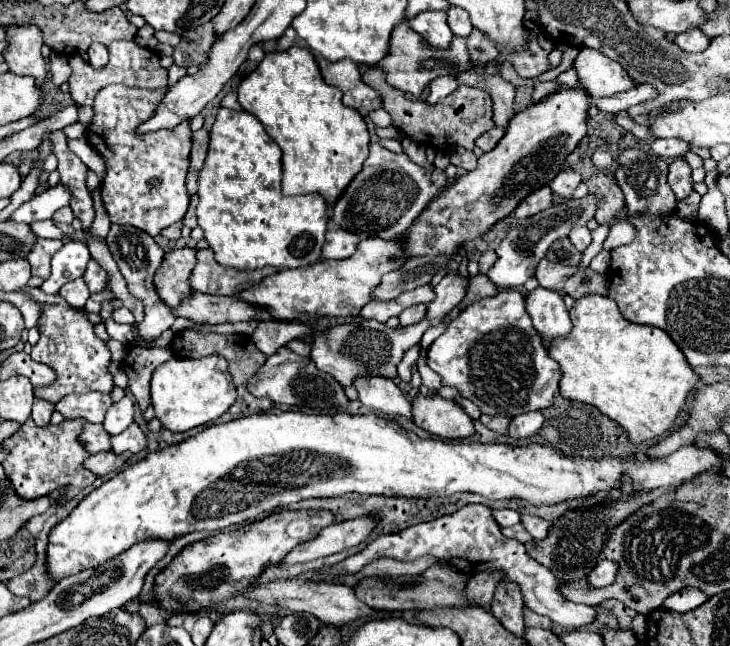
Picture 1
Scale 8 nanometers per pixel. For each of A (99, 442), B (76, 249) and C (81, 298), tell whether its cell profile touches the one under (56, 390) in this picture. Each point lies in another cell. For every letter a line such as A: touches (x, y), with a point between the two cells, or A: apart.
A: apart
B: touches (47, 292)
C: touches (68, 303)

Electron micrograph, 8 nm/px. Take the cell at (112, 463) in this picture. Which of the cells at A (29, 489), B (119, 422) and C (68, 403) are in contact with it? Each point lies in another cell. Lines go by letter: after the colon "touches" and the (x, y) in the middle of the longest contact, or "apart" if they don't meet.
A: touches (87, 468)
B: apart
C: apart

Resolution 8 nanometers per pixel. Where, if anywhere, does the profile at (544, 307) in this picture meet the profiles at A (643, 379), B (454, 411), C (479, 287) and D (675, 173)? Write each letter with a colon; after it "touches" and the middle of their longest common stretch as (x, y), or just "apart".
A: touches (568, 333)
B: apart
C: apart
D: apart

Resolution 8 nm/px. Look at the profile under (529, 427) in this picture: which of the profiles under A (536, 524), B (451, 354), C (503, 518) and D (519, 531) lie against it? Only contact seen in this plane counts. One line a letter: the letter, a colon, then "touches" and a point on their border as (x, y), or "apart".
A: apart
B: touches (525, 412)
C: apart
D: apart

